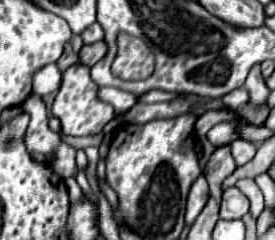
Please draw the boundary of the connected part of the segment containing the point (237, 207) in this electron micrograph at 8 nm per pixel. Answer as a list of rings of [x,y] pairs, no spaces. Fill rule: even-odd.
[[[236,186],[224,190],[220,218],[242,218],[244,214],[248,214],[248,198]]]

